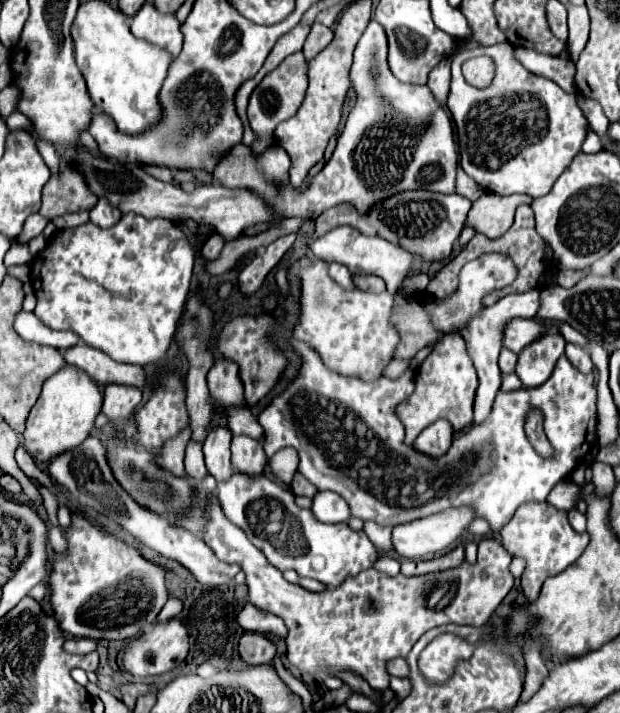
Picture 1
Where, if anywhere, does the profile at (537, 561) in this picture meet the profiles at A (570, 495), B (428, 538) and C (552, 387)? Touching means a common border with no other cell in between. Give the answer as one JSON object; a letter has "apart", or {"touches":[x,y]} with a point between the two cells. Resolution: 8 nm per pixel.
{"A":{"touches":[556,506]},"B":"apart","C":{"touches":[516,510]}}

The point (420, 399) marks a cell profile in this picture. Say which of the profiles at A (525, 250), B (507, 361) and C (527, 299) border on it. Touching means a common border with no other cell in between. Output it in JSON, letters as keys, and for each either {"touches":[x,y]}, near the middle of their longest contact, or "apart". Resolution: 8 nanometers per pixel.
{"A":"apart","B":"apart","C":{"touches":[474,369]}}

